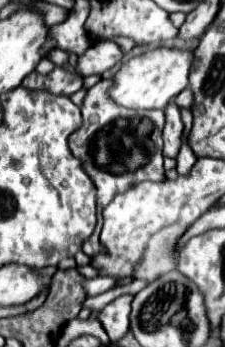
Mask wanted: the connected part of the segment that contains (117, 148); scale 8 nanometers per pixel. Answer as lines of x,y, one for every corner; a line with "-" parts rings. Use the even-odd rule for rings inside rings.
101,79
97,85
93,85
87,91
87,97
81,105
83,113
83,125
69,137
69,147
75,157
83,163
85,173
93,179
97,187
97,227
93,235
83,243
81,251
89,257
105,253
105,247
99,241
99,231
103,225
103,209
111,203
111,199
123,191
129,191
133,185
141,181
163,181
165,169
163,169
163,139
161,131
165,125
165,113
161,109
153,111
131,111
125,107
119,107
117,103
111,103
111,97
107,97
107,91
111,89
111,79
-
131,119
137,119
137,127
127,131
127,123

